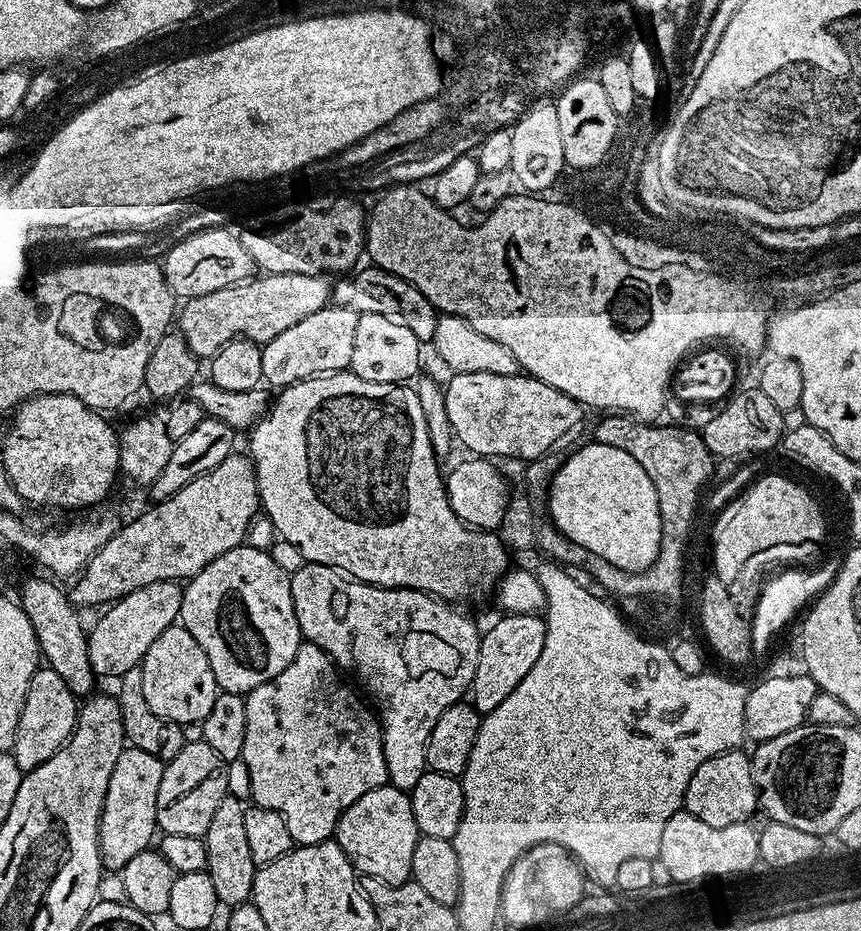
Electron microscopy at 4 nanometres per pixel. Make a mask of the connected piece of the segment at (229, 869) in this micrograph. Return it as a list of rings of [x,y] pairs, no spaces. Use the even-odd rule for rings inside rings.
[[[227,795],[217,806],[210,830],[204,835],[204,845],[208,858],[208,877],[214,882],[217,901],[221,905],[235,906],[245,903],[252,895],[252,883],[258,865],[250,858],[250,846],[246,839],[245,801]]]

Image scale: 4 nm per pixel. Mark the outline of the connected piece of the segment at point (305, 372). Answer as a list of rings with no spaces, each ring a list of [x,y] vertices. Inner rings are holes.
[[[332,304],[310,314],[310,318],[302,318],[302,322],[290,326],[290,330],[282,330],[278,338],[261,347],[263,383],[273,389],[283,390],[311,376],[351,369],[354,333],[358,331],[359,317],[360,313],[354,310]]]

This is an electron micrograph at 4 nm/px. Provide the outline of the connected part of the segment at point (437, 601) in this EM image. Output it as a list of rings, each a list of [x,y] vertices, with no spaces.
[[[301,563],[301,568],[291,573],[292,597],[294,598],[294,614],[298,618],[301,637],[307,643],[318,646],[331,660],[336,663],[337,668],[356,672],[356,676],[368,687],[370,695],[376,699],[375,707],[378,709],[380,729],[384,731],[384,753],[386,754],[386,768],[388,770],[388,783],[398,790],[411,793],[414,786],[418,786],[418,778],[428,768],[426,762],[426,750],[428,739],[434,730],[434,722],[442,718],[442,714],[450,706],[461,703],[466,693],[471,689],[474,670],[478,666],[478,650],[480,649],[481,629],[476,629],[476,624],[464,612],[459,612],[459,607],[453,606],[449,601],[440,599],[439,596],[432,596],[428,592],[419,592],[413,588],[379,588],[376,584],[361,584],[359,580],[349,578],[341,574],[335,568],[328,568],[324,564]]]

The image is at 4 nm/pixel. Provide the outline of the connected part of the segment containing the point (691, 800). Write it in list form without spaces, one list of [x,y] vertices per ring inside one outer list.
[[[742,751],[719,753],[698,766],[690,778],[690,786],[686,786],[683,811],[694,814],[706,826],[734,826],[753,819],[751,816],[758,812],[756,783],[749,753]]]

